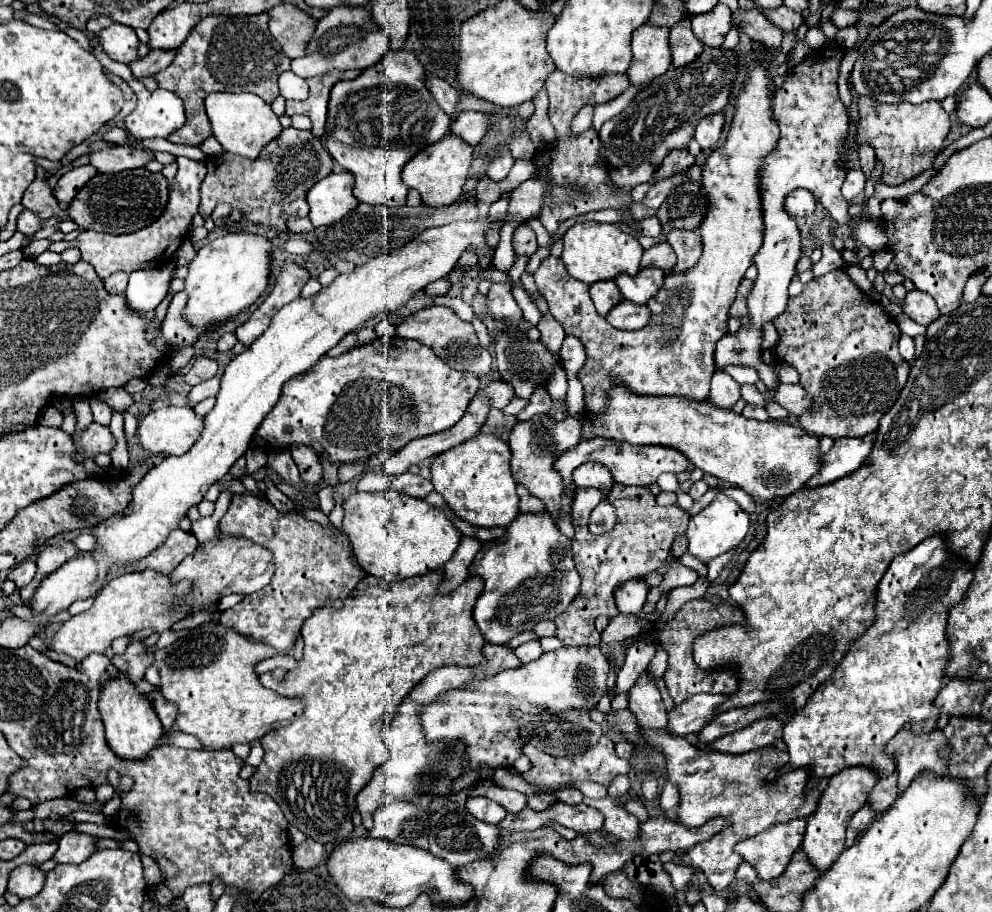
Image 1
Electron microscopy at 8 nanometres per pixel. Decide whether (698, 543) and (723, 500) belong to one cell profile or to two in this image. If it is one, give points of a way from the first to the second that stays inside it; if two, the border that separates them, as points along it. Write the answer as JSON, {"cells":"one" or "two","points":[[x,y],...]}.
{"cells":"one","points":[[709,528]]}

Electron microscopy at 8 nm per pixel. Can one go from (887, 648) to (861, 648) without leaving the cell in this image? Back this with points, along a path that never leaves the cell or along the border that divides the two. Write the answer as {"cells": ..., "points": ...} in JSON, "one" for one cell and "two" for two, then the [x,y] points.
{"cells":"one","points":[[874,649]]}

